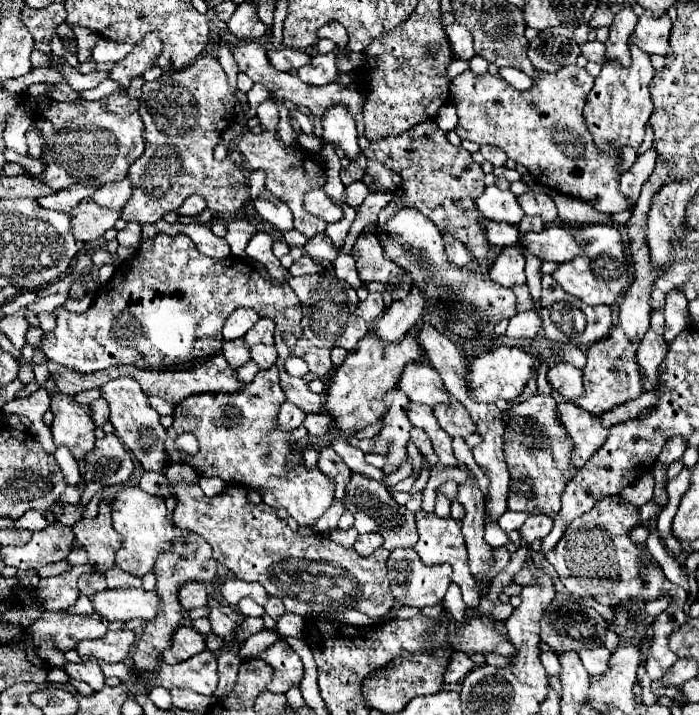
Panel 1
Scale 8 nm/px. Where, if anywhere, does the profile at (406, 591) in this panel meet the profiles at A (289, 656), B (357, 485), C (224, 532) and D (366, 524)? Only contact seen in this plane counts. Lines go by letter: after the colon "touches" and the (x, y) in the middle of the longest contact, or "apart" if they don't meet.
A: apart
B: touches (401, 547)
C: touches (389, 582)
D: apart

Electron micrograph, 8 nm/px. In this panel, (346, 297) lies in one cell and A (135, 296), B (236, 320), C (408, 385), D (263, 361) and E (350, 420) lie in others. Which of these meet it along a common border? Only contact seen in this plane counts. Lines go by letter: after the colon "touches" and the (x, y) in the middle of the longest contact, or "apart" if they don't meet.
A: touches (301, 318)
B: apart
C: apart
D: apart
E: touches (360, 341)

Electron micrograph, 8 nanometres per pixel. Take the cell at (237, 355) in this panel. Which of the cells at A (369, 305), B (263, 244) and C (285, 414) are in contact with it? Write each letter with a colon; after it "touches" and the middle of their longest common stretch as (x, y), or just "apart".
A: apart
B: apart
C: apart

